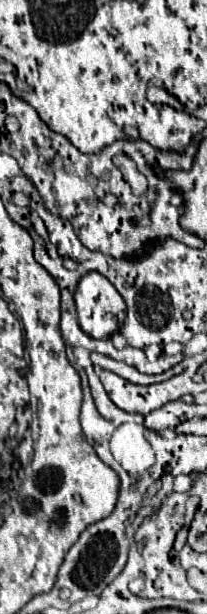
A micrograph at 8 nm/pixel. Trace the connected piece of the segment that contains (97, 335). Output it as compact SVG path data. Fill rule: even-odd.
M89 271L75 291L79 327L93 339L105 339L125 321L125 301L97 271Z

